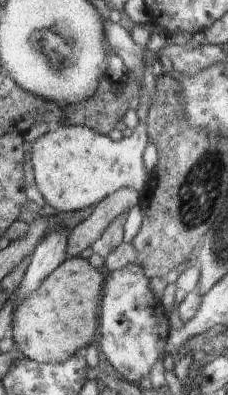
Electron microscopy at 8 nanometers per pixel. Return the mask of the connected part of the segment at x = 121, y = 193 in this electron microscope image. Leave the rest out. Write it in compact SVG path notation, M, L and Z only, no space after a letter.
M123 187L109 197L98 203L98 206L92 210L92 214L84 220L81 224L76 226L69 234L67 253L72 257L78 257L78 254L86 248L90 247L110 225L110 222L117 218L120 214L128 213L131 207L139 204L139 193L131 187Z

